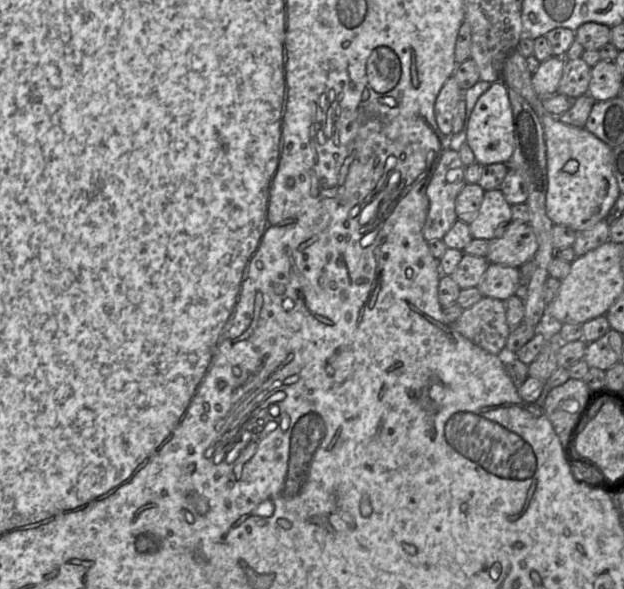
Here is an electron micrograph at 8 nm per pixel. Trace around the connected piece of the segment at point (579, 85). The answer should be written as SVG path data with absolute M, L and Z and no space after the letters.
M581 57L565 60L563 76L560 80L558 92L571 98L588 94L591 80L591 69Z

